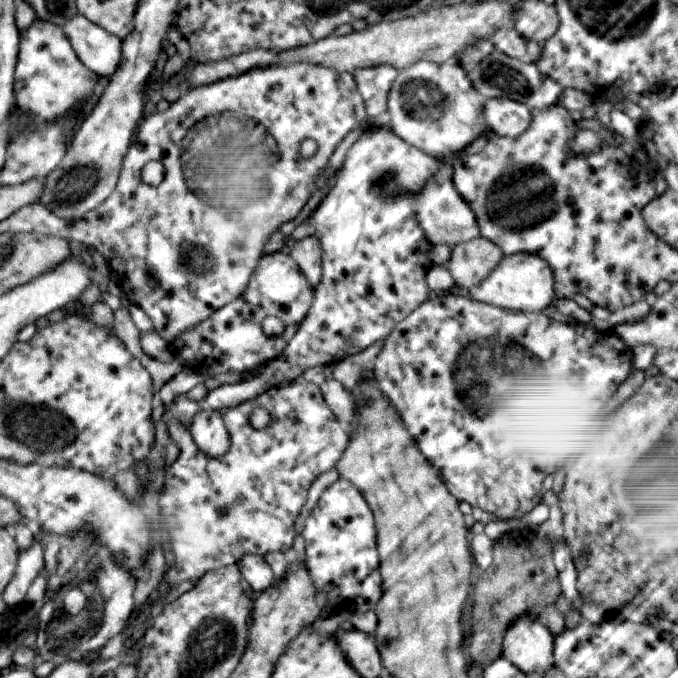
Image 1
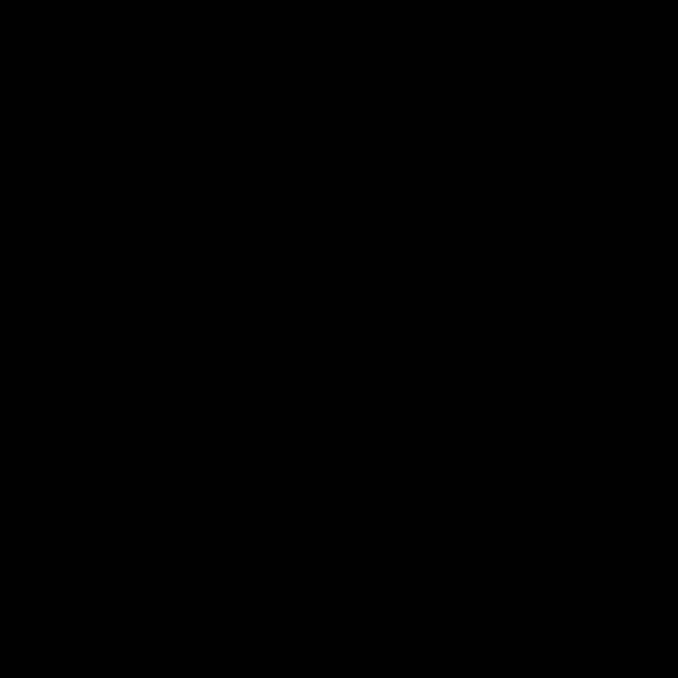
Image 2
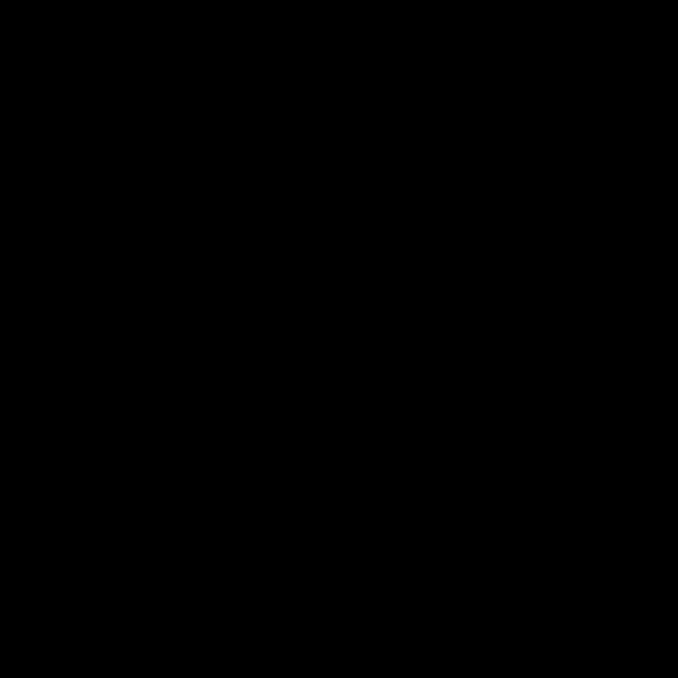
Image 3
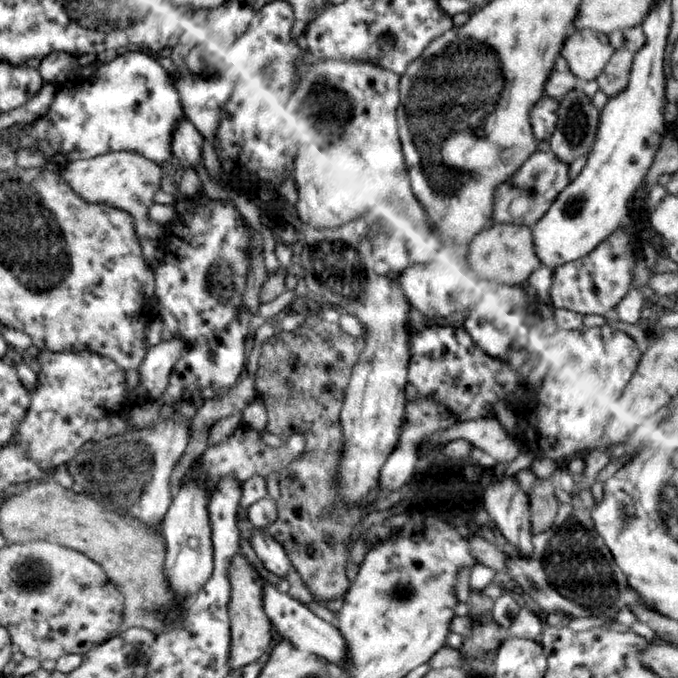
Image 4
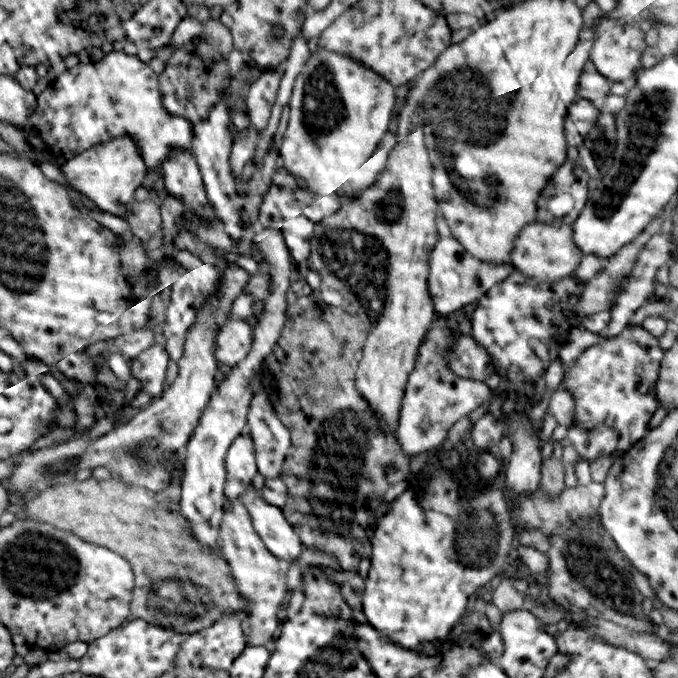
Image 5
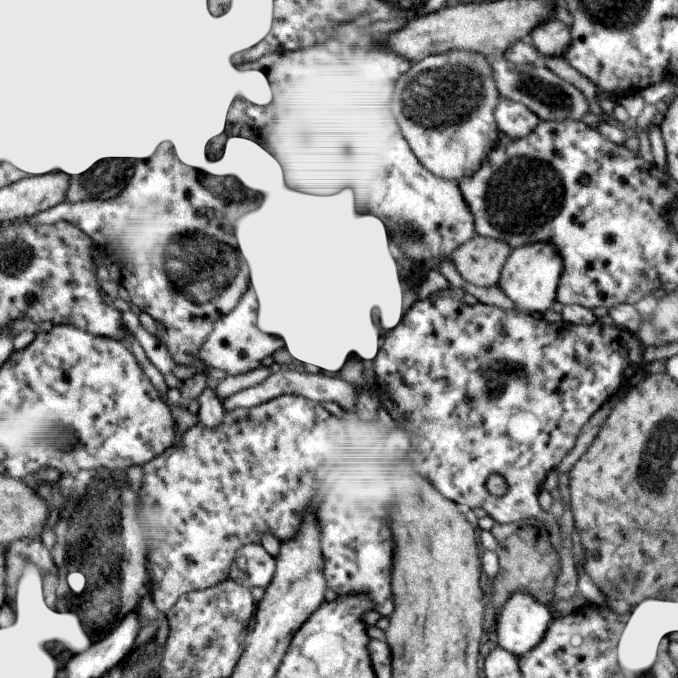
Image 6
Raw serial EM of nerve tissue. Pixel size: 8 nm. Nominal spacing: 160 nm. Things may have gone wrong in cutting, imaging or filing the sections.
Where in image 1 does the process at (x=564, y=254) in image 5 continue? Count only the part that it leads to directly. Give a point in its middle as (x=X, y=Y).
(x=472, y=261)

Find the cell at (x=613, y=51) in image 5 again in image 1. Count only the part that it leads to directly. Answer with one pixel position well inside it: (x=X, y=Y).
(x=537, y=22)

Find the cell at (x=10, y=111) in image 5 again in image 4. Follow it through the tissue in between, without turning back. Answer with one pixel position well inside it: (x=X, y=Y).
(x=12, y=86)

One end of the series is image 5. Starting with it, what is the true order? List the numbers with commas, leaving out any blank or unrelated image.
5, 4, 6, 1

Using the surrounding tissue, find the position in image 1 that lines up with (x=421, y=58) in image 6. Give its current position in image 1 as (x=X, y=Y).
(x=421, y=58)

